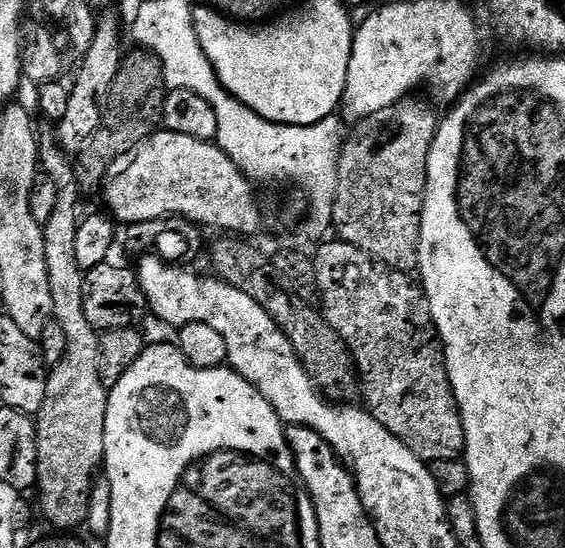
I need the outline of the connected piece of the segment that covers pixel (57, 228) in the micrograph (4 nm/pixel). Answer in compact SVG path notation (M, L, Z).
M43 132L38 146L38 159L40 169L45 176L56 183L56 207L48 218L48 223L42 226L44 235L44 259L48 263L48 291L52 291L52 311L54 320L64 327L67 347L64 359L53 366L48 373L48 391L44 391L44 407L36 415L38 427L38 505L46 516L50 525L58 529L78 529L86 524L89 514L90 493L93 491L96 474L103 468L106 456L104 455L104 419L108 411L110 398L108 386L100 379L98 366L98 330L88 323L88 315L84 315L84 279L85 272L76 263L76 231L80 224L78 213L78 170L75 162L71 160L65 149L58 144L57 136L53 132Z

